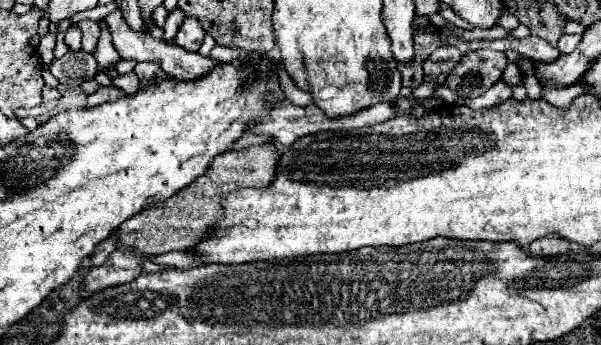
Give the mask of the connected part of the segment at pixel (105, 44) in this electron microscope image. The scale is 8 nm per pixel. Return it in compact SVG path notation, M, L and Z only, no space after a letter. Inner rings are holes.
M102 24L102 34L100 34L100 40L98 40L98 46L96 46L93 54L96 56L98 64L100 64L100 70L106 68L108 64L114 64L114 62L120 60L120 56L116 54L116 48L112 46L110 30L108 30L108 26L104 26L104 24Z

